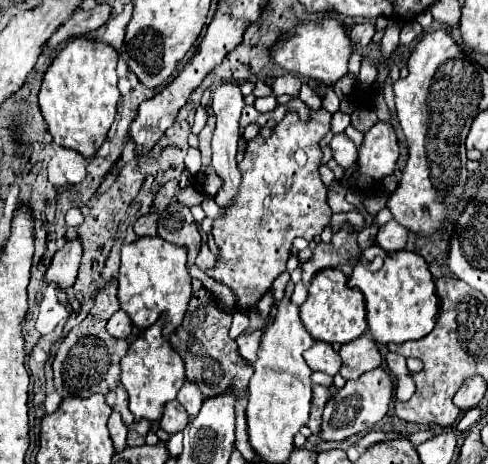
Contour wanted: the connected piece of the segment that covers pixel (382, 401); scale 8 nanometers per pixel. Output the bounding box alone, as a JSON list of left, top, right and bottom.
[321,367,395,441]

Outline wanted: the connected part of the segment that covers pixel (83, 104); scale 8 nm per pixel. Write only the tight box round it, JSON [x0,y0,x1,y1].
[39,37,121,157]

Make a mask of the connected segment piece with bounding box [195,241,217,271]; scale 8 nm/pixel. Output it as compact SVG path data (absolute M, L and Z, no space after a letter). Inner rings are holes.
M203 241L203 245L201 245L201 251L199 251L197 259L195 259L195 265L197 265L199 269L207 271L207 269L213 269L213 267L215 267L215 261L217 261L217 257L215 257L215 255L209 251L207 243Z

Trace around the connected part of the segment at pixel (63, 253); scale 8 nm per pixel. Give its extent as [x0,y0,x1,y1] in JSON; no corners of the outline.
[45,239,83,291]

